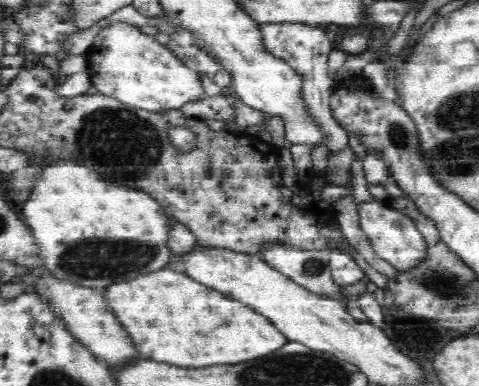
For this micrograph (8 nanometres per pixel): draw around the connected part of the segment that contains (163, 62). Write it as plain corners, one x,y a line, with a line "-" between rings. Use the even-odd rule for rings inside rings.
132,22
106,24
83,55
93,86
102,94
116,96
134,107
180,109
188,100
196,100
210,92
197,71
180,60
167,45
158,43
154,35
141,32

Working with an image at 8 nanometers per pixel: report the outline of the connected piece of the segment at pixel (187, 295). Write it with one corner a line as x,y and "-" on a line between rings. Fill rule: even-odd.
173,267
110,286
106,292
110,292
114,312
122,316
122,324
130,328
130,336
138,340
144,360
182,368
216,367
264,356
288,342
282,330
249,304
234,300
233,296
226,296

